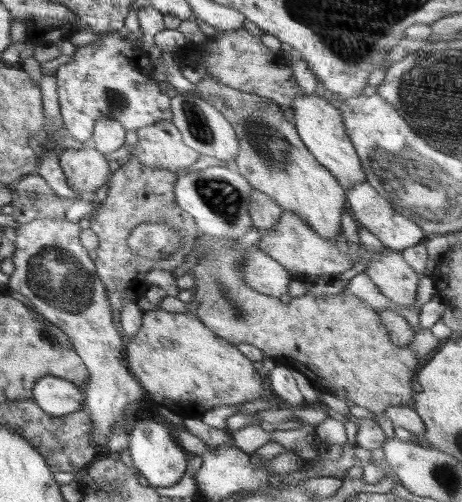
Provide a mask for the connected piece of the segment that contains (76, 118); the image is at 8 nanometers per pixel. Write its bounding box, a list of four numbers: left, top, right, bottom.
[55,31,170,143]

